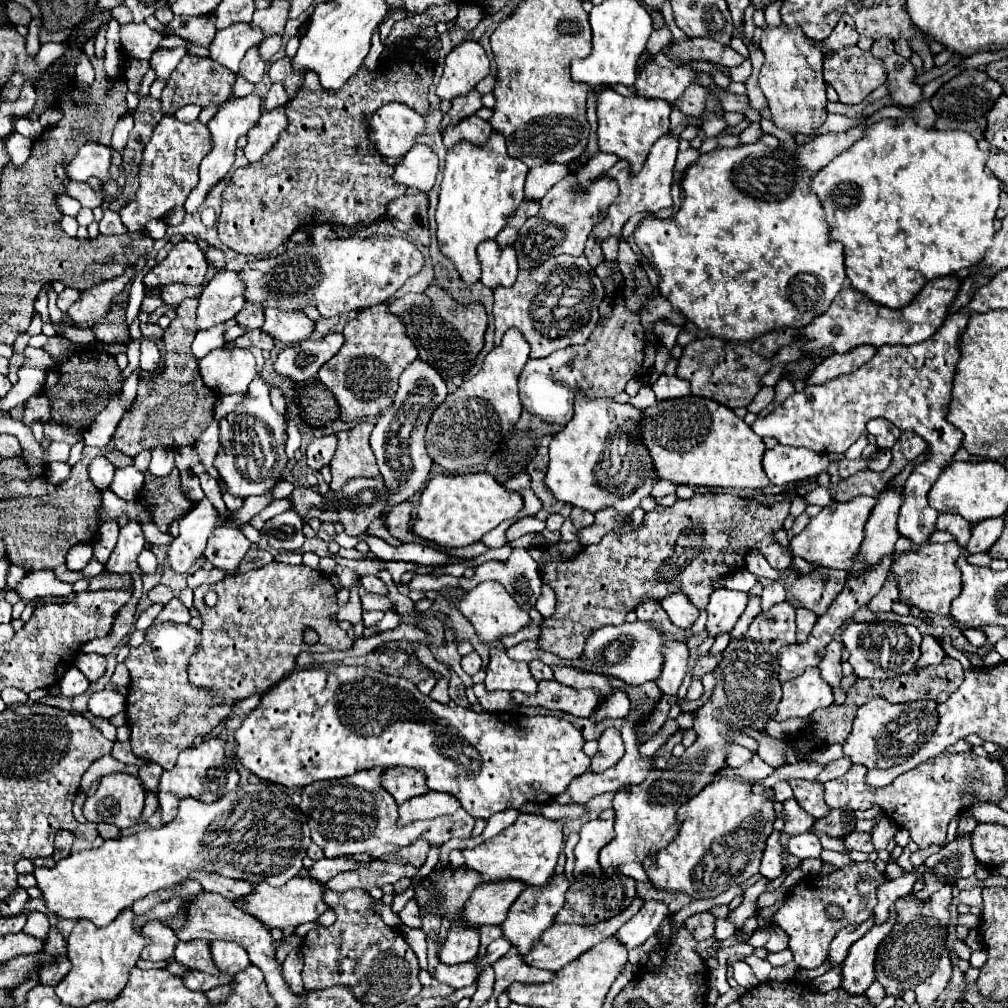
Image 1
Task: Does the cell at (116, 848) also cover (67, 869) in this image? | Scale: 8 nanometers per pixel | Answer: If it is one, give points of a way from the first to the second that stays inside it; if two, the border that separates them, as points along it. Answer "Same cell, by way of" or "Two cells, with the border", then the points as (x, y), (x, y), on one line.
Same cell, by way of (91, 857)

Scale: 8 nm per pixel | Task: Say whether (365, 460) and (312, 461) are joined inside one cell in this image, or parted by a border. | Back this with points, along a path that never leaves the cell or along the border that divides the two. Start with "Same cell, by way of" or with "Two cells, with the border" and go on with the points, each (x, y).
Two cells, with the border (329, 466), (329, 463), (331, 463), (331, 461), (333, 460), (333, 457), (335, 456), (335, 451), (338, 447), (337, 434)

